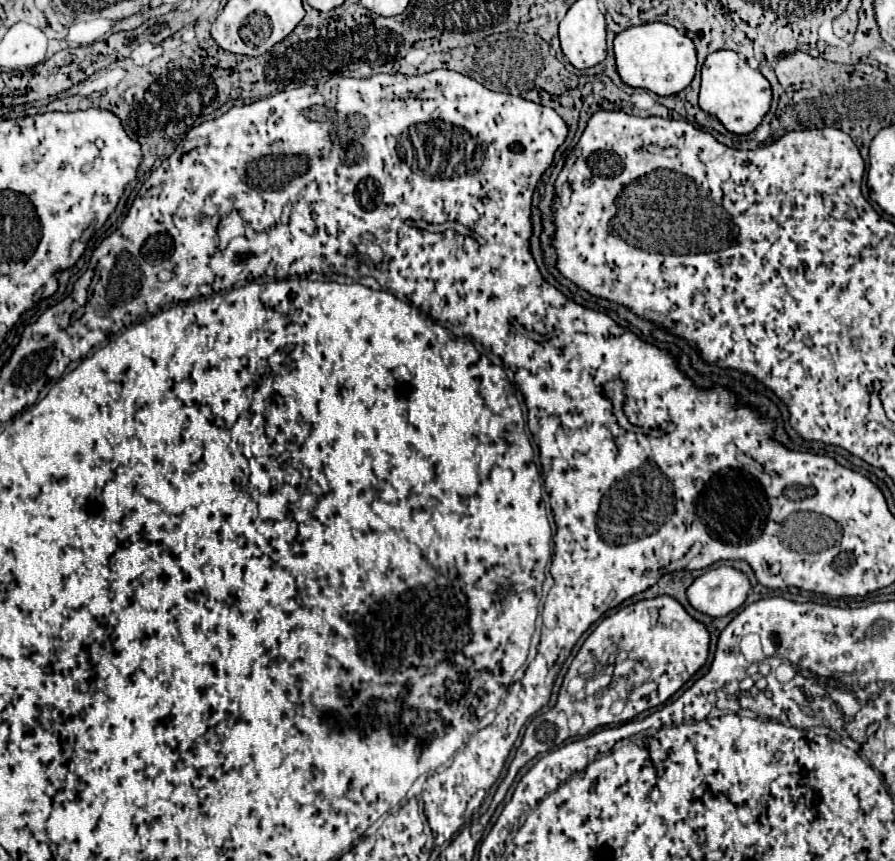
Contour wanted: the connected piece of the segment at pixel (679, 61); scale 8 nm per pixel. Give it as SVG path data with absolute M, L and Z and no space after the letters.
M643 23L623 29L615 37L615 59L623 83L649 89L655 95L675 95L689 87L697 65L693 41L667 23Z

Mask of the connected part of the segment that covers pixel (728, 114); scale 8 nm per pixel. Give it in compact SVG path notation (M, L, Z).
M713 51L707 55L701 69L701 93L699 107L709 115L715 115L733 133L751 133L767 115L771 105L771 85L759 69L751 69L745 59L735 51Z

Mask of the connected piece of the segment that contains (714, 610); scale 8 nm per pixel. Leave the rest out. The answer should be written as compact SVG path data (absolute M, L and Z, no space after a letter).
M723 565L699 575L687 587L687 601L699 613L723 617L745 603L749 589L751 583L741 571Z

